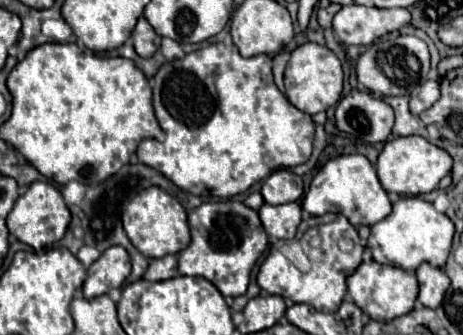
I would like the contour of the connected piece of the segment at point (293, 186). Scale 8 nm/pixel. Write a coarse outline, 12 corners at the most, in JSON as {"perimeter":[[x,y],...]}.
{"perimeter":[[276,170],[262,182],[268,204],[300,200],[304,182],[290,170]]}

